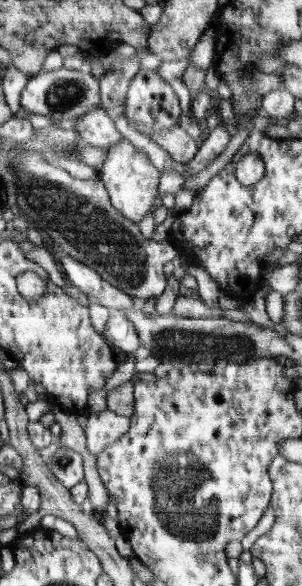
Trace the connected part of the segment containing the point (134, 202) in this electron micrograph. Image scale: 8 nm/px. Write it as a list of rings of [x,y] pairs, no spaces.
[[[121,139],[107,150],[105,162],[101,165],[99,178],[105,184],[110,200],[119,212],[129,220],[138,223],[153,210],[157,198],[161,172],[151,163],[145,152],[135,148],[129,140]]]

